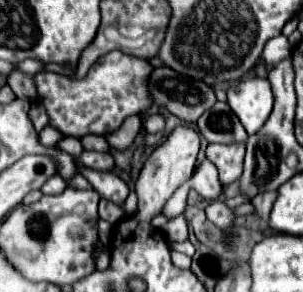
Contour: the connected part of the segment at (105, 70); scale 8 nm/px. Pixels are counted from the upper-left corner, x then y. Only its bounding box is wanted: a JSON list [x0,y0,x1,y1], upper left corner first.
[37,51,153,137]

